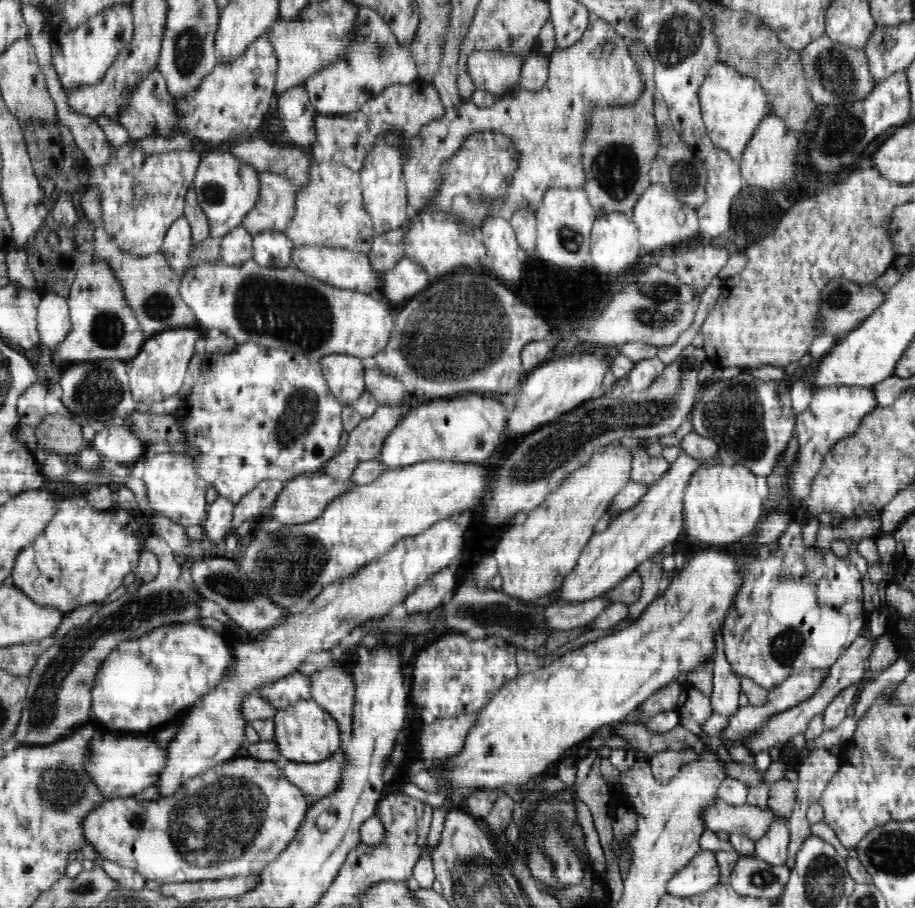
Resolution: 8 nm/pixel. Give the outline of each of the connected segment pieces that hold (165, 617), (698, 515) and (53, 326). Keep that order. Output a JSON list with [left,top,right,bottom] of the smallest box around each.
[[14,530,205,746],[683,462,764,547],[37,292,70,350]]

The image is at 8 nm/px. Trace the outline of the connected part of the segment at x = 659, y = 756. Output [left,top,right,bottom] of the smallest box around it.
[647,747,695,784]

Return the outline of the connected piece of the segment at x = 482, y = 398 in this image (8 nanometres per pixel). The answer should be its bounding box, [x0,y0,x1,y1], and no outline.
[378,394,510,469]

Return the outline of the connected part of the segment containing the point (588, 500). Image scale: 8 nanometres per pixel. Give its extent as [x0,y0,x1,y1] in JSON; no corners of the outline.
[493,440,632,604]

